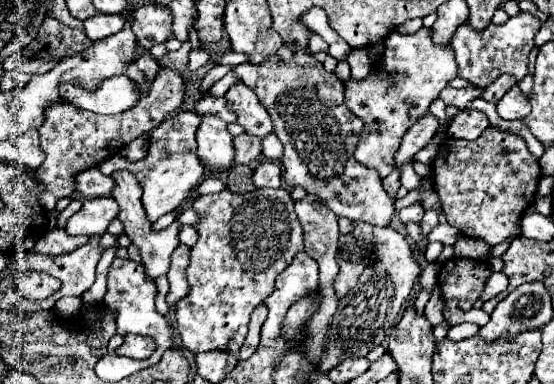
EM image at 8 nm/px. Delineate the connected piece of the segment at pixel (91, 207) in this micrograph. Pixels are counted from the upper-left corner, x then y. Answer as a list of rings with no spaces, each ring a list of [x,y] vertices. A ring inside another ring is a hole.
[[[114,198],[86,200],[82,210],[68,220],[68,232],[72,236],[102,236],[118,212],[120,208]]]

